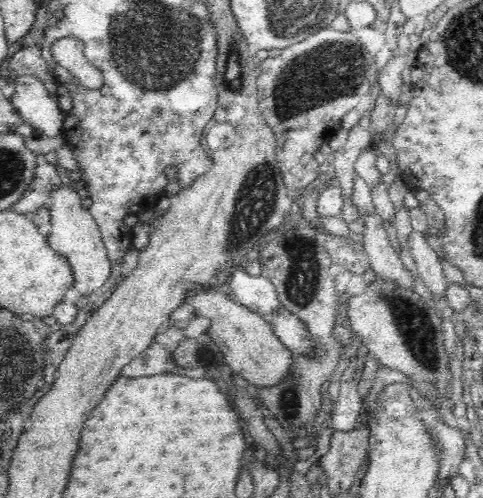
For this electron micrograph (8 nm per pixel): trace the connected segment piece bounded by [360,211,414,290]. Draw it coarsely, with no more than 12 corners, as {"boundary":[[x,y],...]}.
{"boundary":[[365,215],[364,241],[377,279],[414,288],[414,273],[390,245],[381,216]]}

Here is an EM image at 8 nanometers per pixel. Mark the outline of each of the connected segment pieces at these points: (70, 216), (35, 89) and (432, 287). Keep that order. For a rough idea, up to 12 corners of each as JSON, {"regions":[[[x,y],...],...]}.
{"regions":[[[80,186],[48,204],[49,244],[82,296],[102,295],[113,264]],[[16,79],[12,107],[22,124],[48,138],[65,114],[44,83]],[[413,230],[407,238],[416,270],[428,292],[444,296],[449,280],[440,259]]]}

